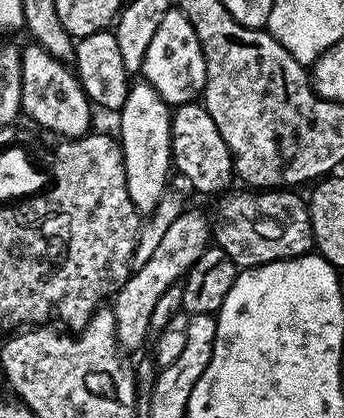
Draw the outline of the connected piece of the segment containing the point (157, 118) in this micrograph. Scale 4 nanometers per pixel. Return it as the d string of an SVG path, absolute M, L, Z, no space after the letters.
M138 83L139 85L132 84L127 91L127 98L125 103L117 110L117 117L119 117L119 133L117 132L117 140L119 146L123 149L123 166L125 167L125 183L129 187L129 197L133 199L135 209L141 215L150 215L157 207L157 203L161 199L161 195L166 193L169 188L167 182L167 172L172 172L173 162L171 159L171 115L173 112L172 106L165 103L165 99L161 99L161 95L157 95L157 91L153 91L153 87L146 83Z

